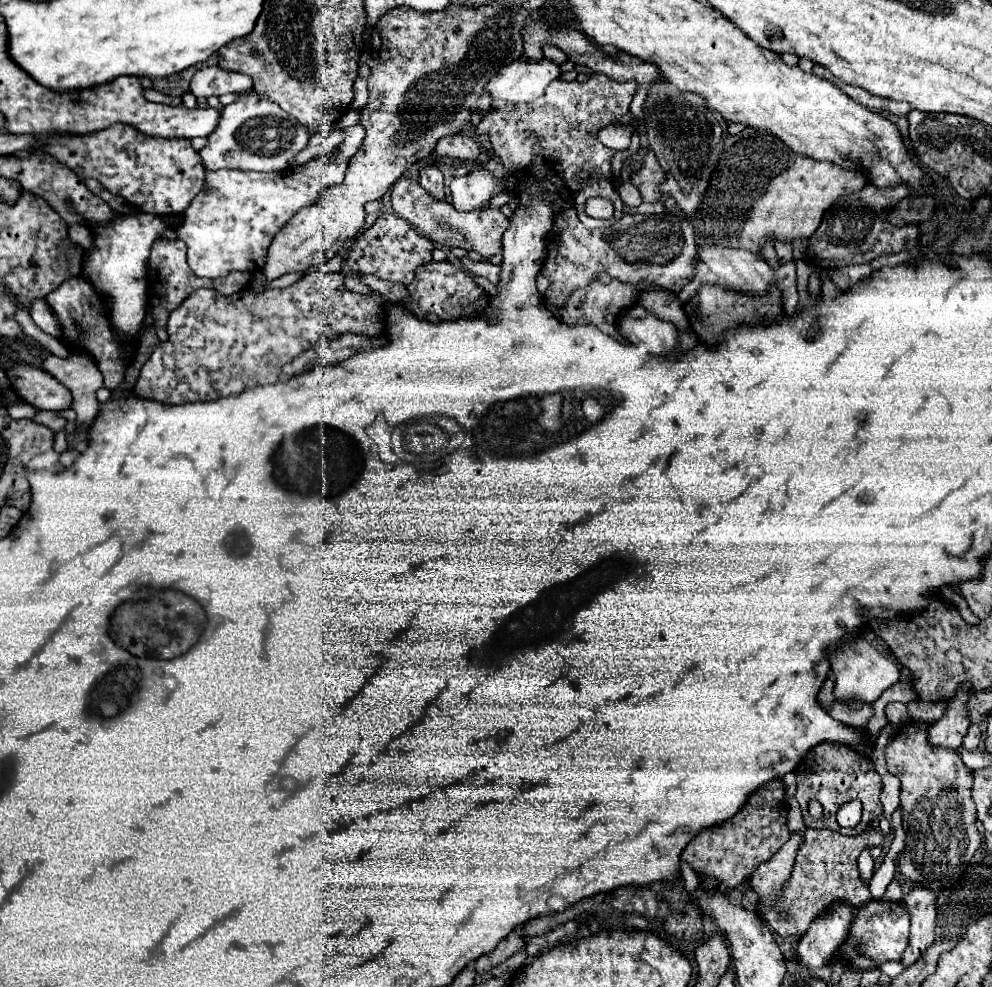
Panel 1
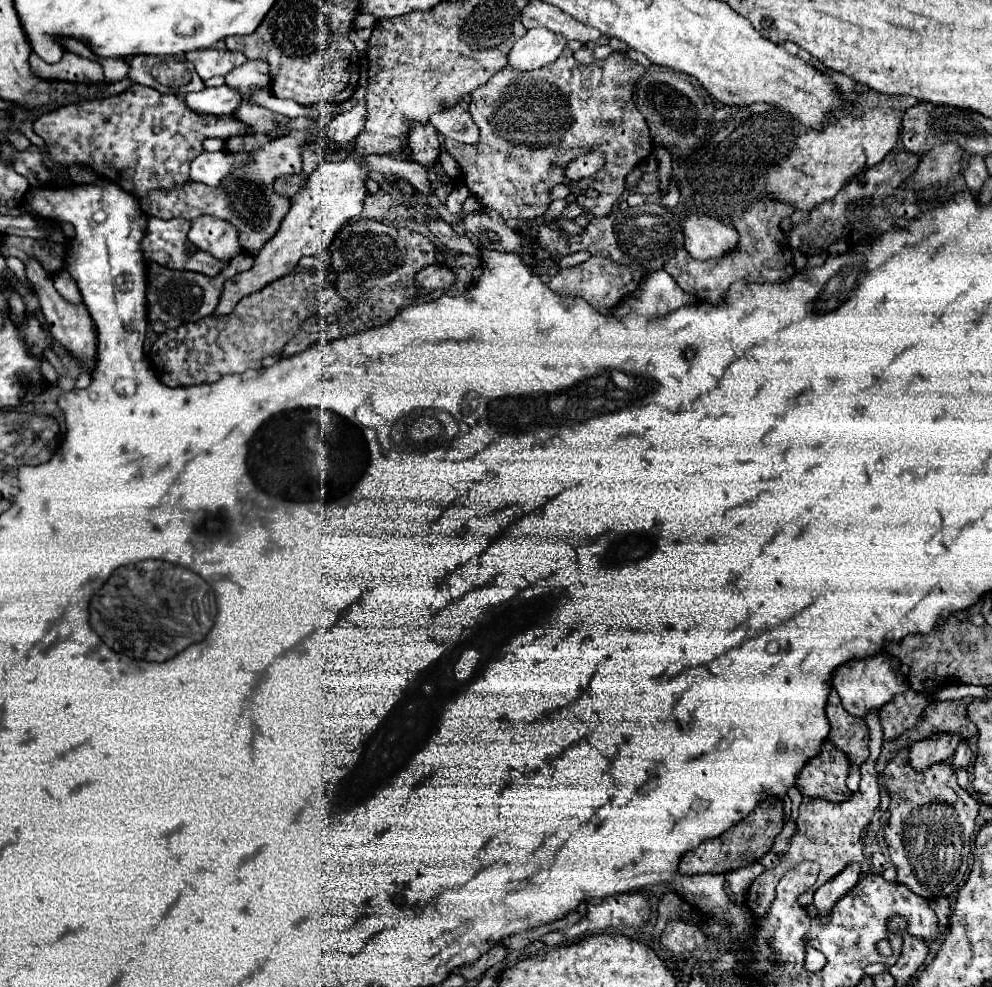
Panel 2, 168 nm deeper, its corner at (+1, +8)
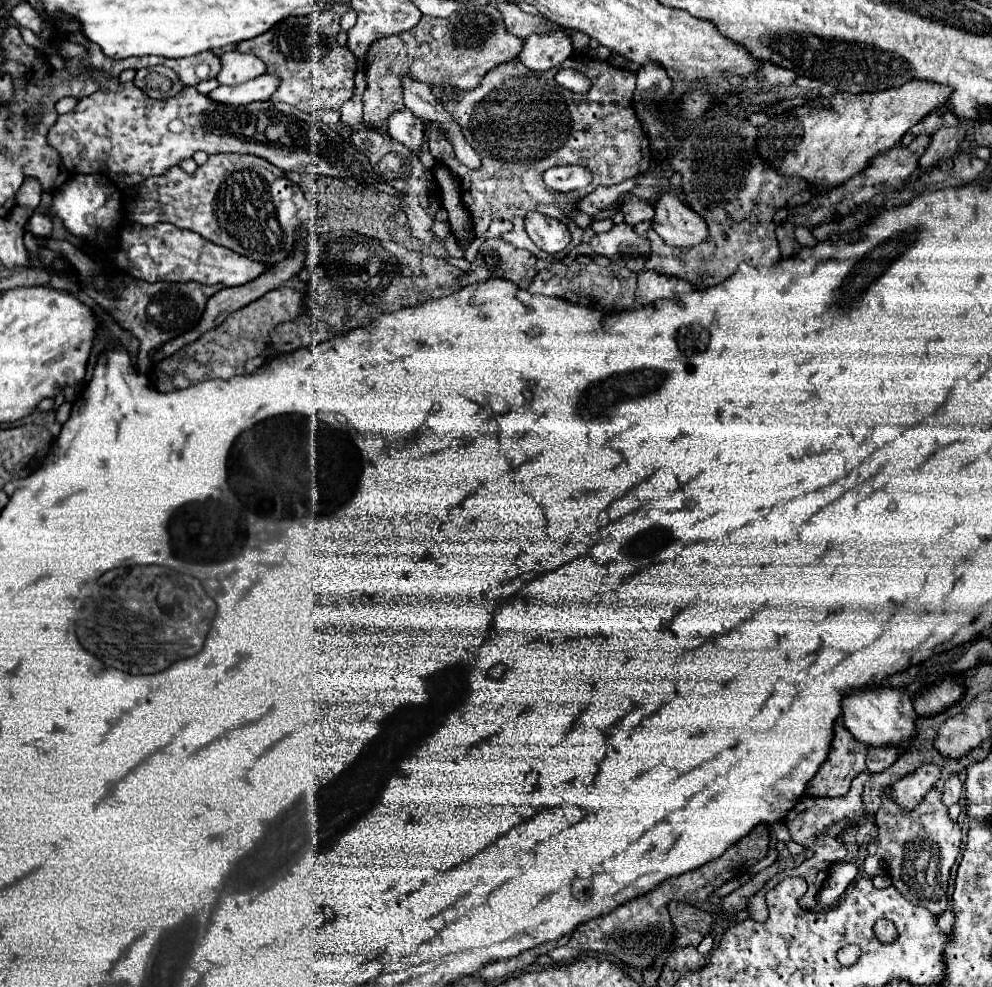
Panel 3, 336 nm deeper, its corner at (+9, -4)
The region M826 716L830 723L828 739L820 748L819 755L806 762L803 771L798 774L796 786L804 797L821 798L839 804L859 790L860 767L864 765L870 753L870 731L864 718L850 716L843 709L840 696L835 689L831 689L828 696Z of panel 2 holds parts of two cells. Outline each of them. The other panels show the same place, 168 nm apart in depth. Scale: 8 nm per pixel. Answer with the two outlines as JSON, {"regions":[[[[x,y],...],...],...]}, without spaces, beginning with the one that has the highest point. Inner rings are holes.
{"regions":[[[[831,689],[826,704],[826,716],[830,723],[828,741],[843,752],[850,761],[850,773],[846,784],[851,793],[857,792],[860,785],[860,767],[869,757],[870,731],[865,719],[850,716],[843,709],[840,696],[835,689]]],[[[831,741],[823,743],[819,755],[808,760],[800,771],[796,786],[802,796],[821,798],[843,803],[852,796],[846,781],[850,773],[850,761]]]]}

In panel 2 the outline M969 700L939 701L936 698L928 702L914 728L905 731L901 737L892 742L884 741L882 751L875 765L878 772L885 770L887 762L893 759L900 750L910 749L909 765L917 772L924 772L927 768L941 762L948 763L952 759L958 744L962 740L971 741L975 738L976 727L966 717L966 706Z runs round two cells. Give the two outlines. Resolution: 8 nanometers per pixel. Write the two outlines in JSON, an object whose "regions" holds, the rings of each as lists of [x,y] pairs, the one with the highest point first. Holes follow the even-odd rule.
{"regions":[[[[936,698],[928,702],[914,728],[905,731],[901,737],[892,742],[884,741],[882,751],[875,765],[878,772],[885,770],[887,762],[900,750],[910,749],[913,744],[935,734],[957,734],[962,740],[975,738],[976,727],[966,717],[969,700],[939,701]]],[[[935,734],[927,739],[920,740],[910,748],[909,765],[917,772],[924,772],[927,768],[941,762],[948,763],[952,759],[961,736],[953,734]]]]}

